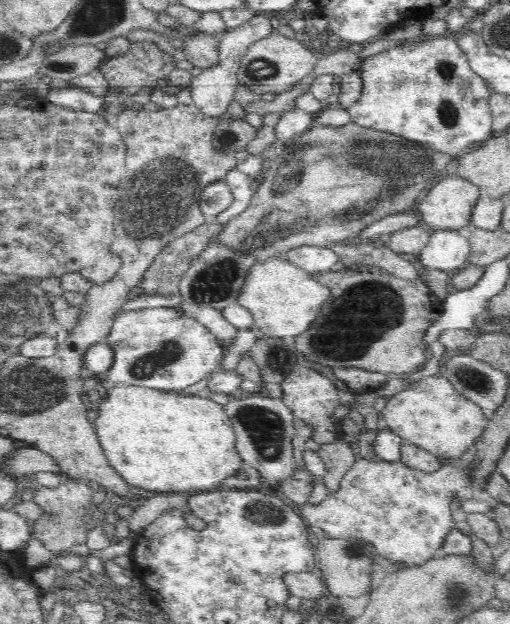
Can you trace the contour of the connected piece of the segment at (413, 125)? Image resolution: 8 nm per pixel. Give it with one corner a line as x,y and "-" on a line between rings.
440,36
419,43
397,45
366,57
358,71
363,91
360,98
348,108
351,122
376,132
403,136
434,152
449,154
454,159
467,152
470,144
485,141
494,135
493,116
487,99
494,90
470,68
465,52
454,39

